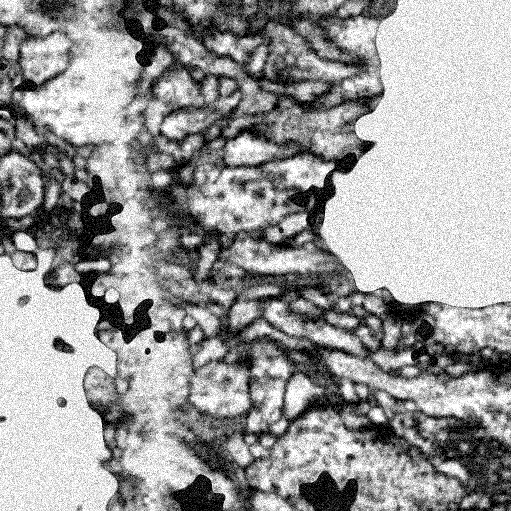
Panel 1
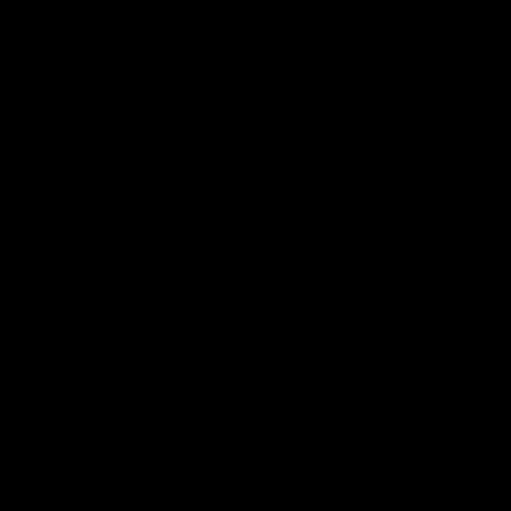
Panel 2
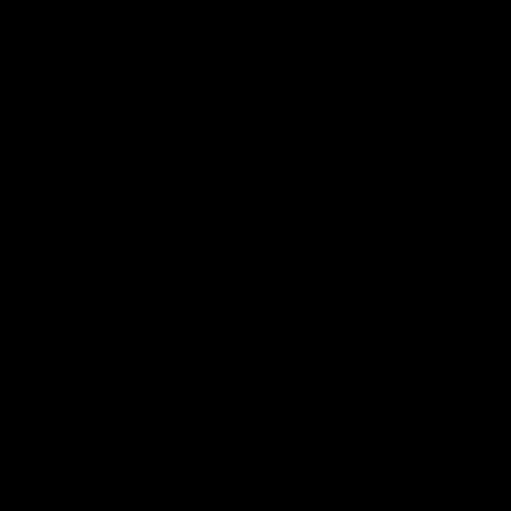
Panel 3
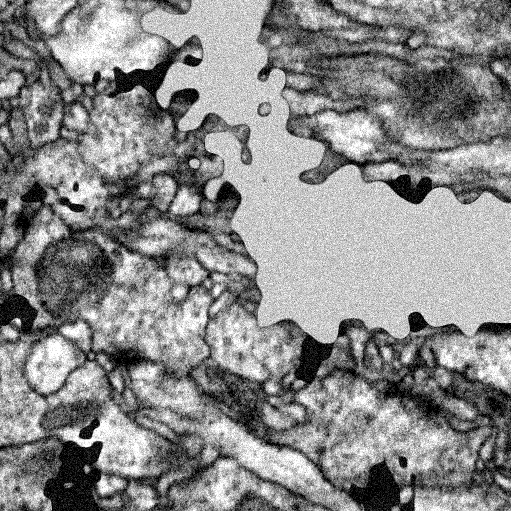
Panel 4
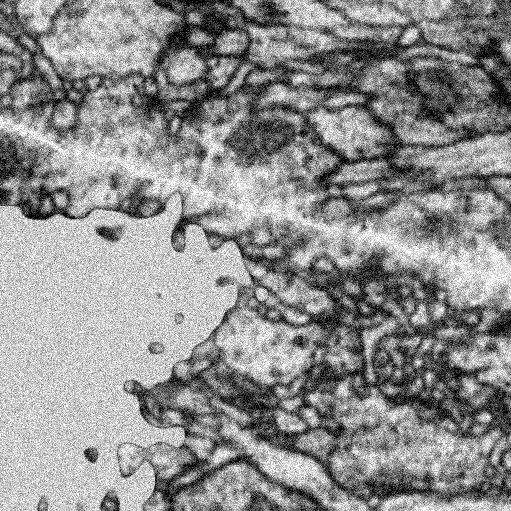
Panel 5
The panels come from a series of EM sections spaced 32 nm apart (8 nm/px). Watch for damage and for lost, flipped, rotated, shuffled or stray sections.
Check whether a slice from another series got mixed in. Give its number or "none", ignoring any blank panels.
none

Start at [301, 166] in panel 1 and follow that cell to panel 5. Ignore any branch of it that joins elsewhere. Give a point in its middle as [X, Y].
[353, 132]

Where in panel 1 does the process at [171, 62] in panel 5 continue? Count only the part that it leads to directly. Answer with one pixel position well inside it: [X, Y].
[176, 87]

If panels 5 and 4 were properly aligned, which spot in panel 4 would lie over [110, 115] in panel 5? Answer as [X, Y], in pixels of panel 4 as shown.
[120, 118]

